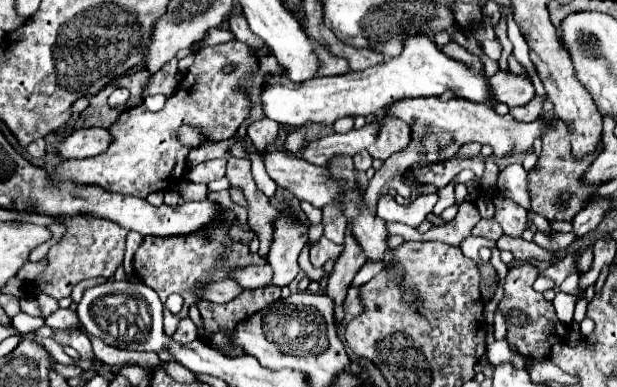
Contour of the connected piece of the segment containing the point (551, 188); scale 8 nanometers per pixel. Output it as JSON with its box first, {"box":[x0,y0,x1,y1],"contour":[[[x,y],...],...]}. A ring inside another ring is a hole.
{"box":[529,118,598,221],"contour":[[[553,118],[553,134],[547,134],[543,140],[543,152],[541,152],[541,170],[539,172],[529,172],[529,192],[531,192],[531,204],[533,210],[547,220],[572,221],[573,216],[586,206],[589,196],[596,192],[598,186],[589,186],[580,182],[581,174],[587,170],[587,166],[593,162],[593,158],[573,158],[569,150],[569,134],[567,126],[559,120]],[[567,191],[570,199],[567,198],[567,206],[561,209],[557,206],[557,200],[563,192]]]}

